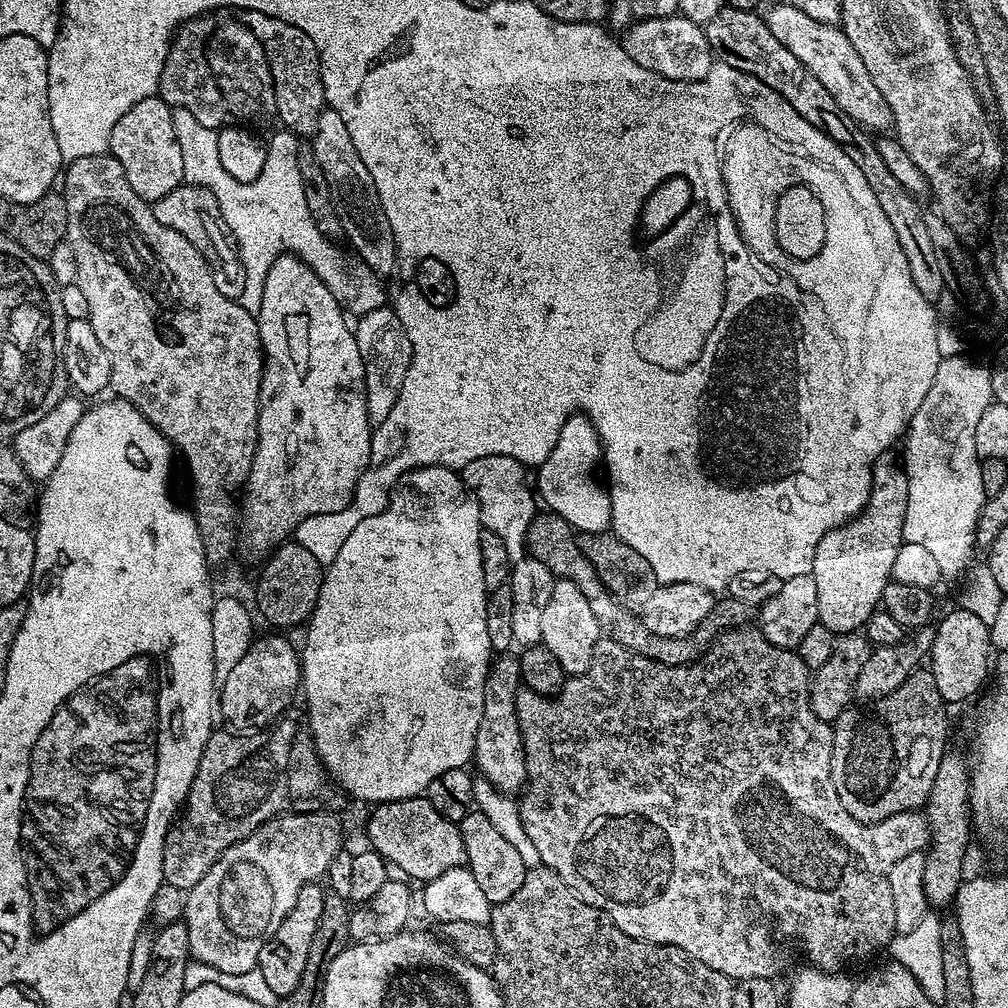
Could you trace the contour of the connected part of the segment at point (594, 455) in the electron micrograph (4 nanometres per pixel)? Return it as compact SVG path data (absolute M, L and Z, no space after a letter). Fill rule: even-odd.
M564 434L557 439L550 458L539 465L534 484L540 487L538 496L544 499L547 511L561 516L568 525L580 534L595 534L609 531L612 522L612 503L608 497L605 481L596 471L602 468L602 452L599 439L575 440Z

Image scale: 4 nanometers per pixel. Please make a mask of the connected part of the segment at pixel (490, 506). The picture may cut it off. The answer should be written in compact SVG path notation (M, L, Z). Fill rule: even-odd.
M487 455L476 458L461 469L461 479L475 494L479 504L479 516L481 527L490 533L498 535L505 545L506 556L512 564L525 559L527 555L527 534L532 520L537 515L538 507L533 491L530 492L530 482L526 480L525 465L514 458L505 455Z

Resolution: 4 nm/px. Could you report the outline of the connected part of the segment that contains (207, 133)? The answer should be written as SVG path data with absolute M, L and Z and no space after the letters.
M180 106L173 111L174 134L178 138L178 146L182 146L182 170L187 183L201 184L203 188L208 188L218 198L218 206L222 210L224 219L223 227L230 233L234 247L242 266L246 270L246 290L242 290L239 303L247 312L253 314L259 313L262 294L264 293L264 283L266 274L270 266L283 252L298 256L302 262L306 262L322 278L324 285L334 294L334 298L340 303L341 308L349 313L353 312L353 317L359 318L365 316L370 310L378 310L385 307L384 288L381 277L371 272L364 263L358 258L344 261L344 256L331 244L329 237L318 230L316 219L312 216L310 206L306 206L306 190L300 177L300 161L298 159L298 140L293 133L287 130L276 132L272 136L272 141L267 141L268 157L262 166L262 174L254 182L238 182L226 174L222 162L218 158L218 138L217 129L207 128L198 117L197 113L191 107Z

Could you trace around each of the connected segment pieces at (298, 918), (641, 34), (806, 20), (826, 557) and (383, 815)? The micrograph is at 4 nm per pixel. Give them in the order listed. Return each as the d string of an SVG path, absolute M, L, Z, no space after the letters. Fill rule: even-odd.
M309 882L302 886L302 890L298 890L298 902L294 902L294 910L286 914L282 926L278 926L276 933L265 942L260 951L260 973L277 998L288 996L294 986L302 982L302 970L306 970L306 958L310 958L310 942L314 942L314 930L318 930L318 918L322 918L322 902L326 892L320 886L319 883Z
M679 14L662 19L639 20L625 31L622 46L627 56L638 65L654 70L662 77L693 79L707 77L714 66L714 57L708 44L707 33L701 25Z
M780 2L766 12L768 28L794 54L803 62L809 70L830 90L830 98L850 114L850 118L861 128L867 129L872 134L884 134L893 127L890 108L882 98L878 87L874 86L869 71L862 66L862 58L858 58L858 52L844 36L839 27L831 24L819 24L814 18L802 14L794 6L786 2Z
M892 450L886 451L872 463L872 489L868 492L864 511L847 524L827 532L822 542L818 542L810 574L814 578L814 586L818 586L819 623L825 624L832 633L843 634L853 629L863 629L868 619L878 611L886 586L892 580L894 558L898 558L900 545L905 543L903 522L907 508L907 474L903 459L894 453Z
M427 795L377 804L371 812L372 817L368 820L371 851L378 853L395 871L397 868L398 871L405 872L400 873L405 877L413 876L419 882L427 882L438 878L438 874L446 874L446 870L467 865L466 846L462 842L457 821L447 820L445 816L438 814Z

